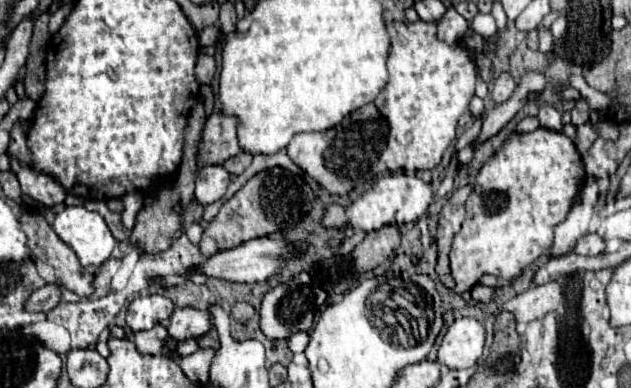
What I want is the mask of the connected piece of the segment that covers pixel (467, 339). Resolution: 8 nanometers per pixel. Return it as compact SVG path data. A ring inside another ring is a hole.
M456 319L444 335L438 349L438 363L448 369L466 369L476 365L484 347L484 325L478 319Z

